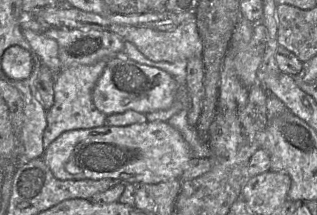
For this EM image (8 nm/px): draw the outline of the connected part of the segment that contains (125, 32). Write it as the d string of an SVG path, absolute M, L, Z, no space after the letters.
M196 22L181 23L170 31L129 25L111 25L108 31L132 42L152 61L177 62L203 55L203 41Z

